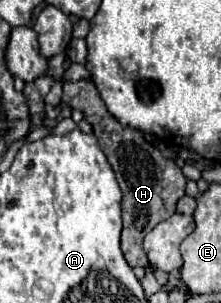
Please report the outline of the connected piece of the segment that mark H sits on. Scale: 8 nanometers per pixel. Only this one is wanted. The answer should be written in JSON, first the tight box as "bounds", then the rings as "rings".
{"bounds":[63,79,185,267],"rings":[[[83,79],[77,83],[65,83],[63,85],[63,101],[69,107],[79,107],[85,115],[87,121],[93,123],[95,127],[95,137],[99,137],[99,145],[115,171],[115,177],[119,181],[123,201],[123,233],[121,233],[121,251],[125,255],[125,261],[131,267],[147,267],[147,255],[141,247],[143,237],[163,219],[171,217],[175,213],[175,205],[179,197],[185,195],[185,175],[181,169],[171,161],[161,155],[161,151],[153,145],[147,143],[143,133],[139,129],[131,129],[125,125],[119,125],[119,121],[107,111],[97,87]]]}

